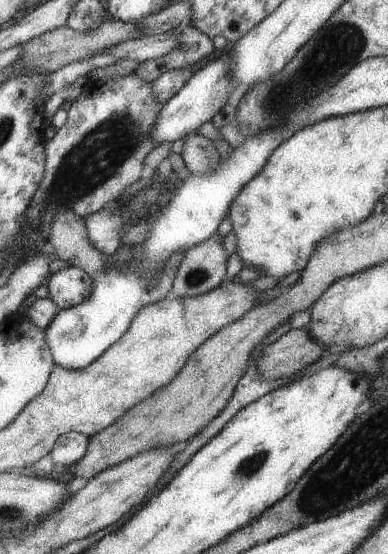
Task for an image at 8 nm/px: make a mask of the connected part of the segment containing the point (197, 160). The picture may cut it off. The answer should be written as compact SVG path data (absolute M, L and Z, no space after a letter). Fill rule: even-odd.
M196 133L190 134L180 155L191 174L214 173L221 159L213 142Z

